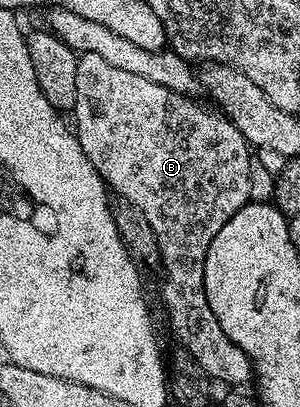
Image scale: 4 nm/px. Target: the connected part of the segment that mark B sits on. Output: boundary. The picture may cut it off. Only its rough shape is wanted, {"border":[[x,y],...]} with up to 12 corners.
{"border":[[79,54],[74,132],[140,214],[179,348],[252,362],[206,297],[206,251],[253,200],[232,121]]}

